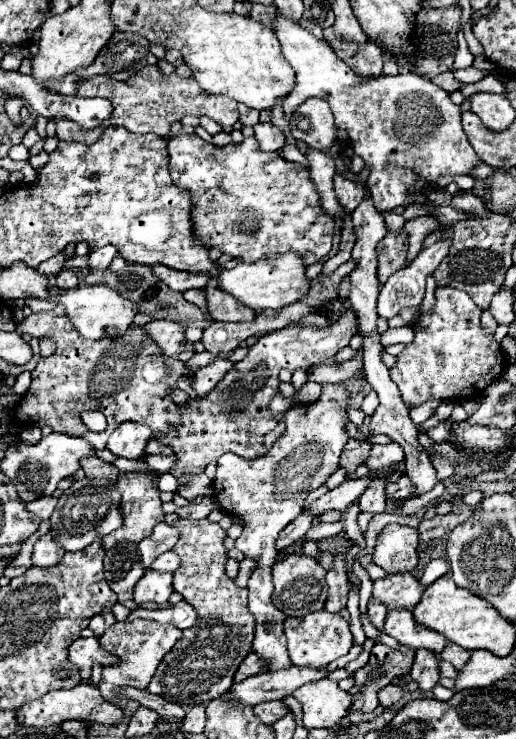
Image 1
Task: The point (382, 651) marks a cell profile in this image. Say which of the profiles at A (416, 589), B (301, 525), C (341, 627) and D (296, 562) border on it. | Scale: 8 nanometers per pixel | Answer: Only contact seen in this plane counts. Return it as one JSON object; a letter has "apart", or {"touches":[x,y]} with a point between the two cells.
{"A":"apart","B":"apart","C":"apart","D":"apart"}

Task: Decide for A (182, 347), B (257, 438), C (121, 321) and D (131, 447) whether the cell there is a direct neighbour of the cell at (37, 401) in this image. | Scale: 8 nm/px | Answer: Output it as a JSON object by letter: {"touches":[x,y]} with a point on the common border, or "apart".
{"A":{"touches":[159,346]},"B":{"touches":[174,427]},"C":{"touches":[93,338]},"D":{"touches":[128,422]}}

